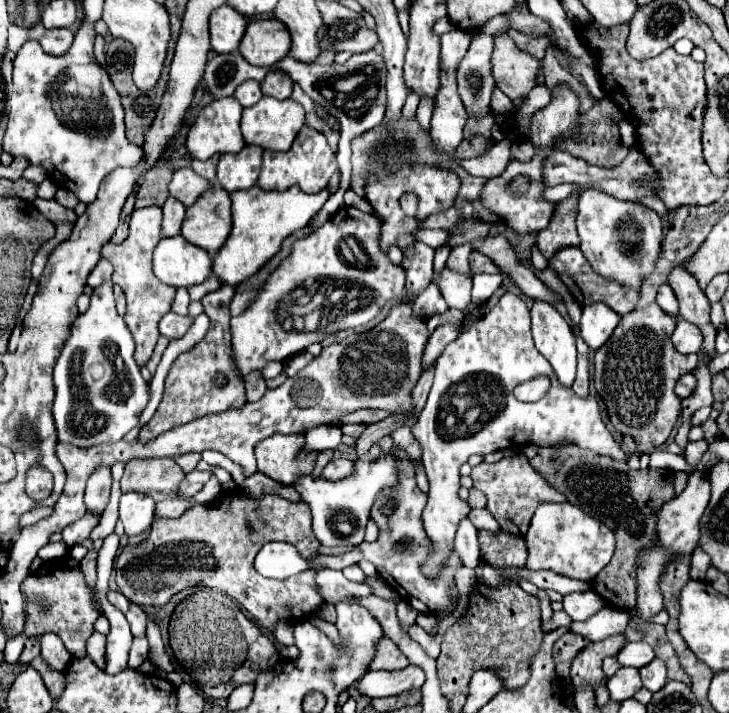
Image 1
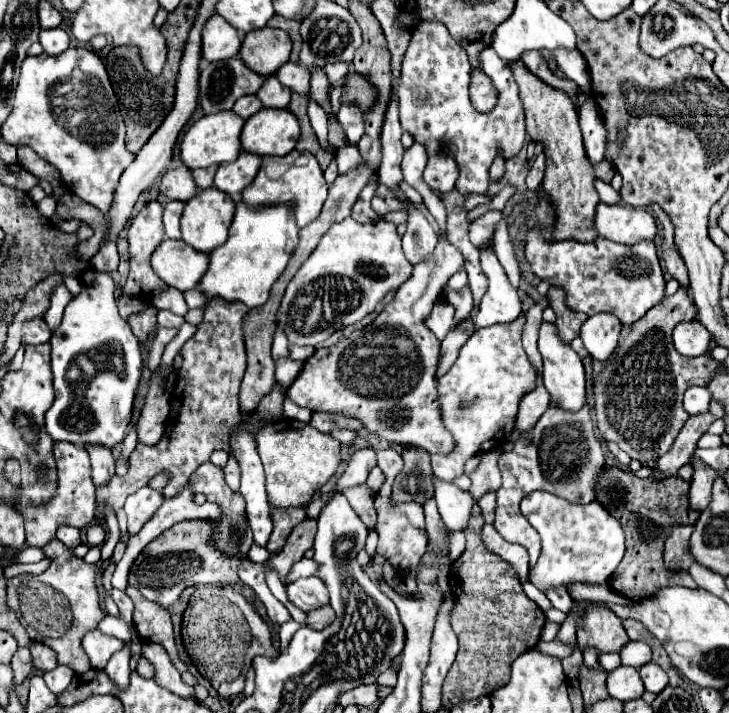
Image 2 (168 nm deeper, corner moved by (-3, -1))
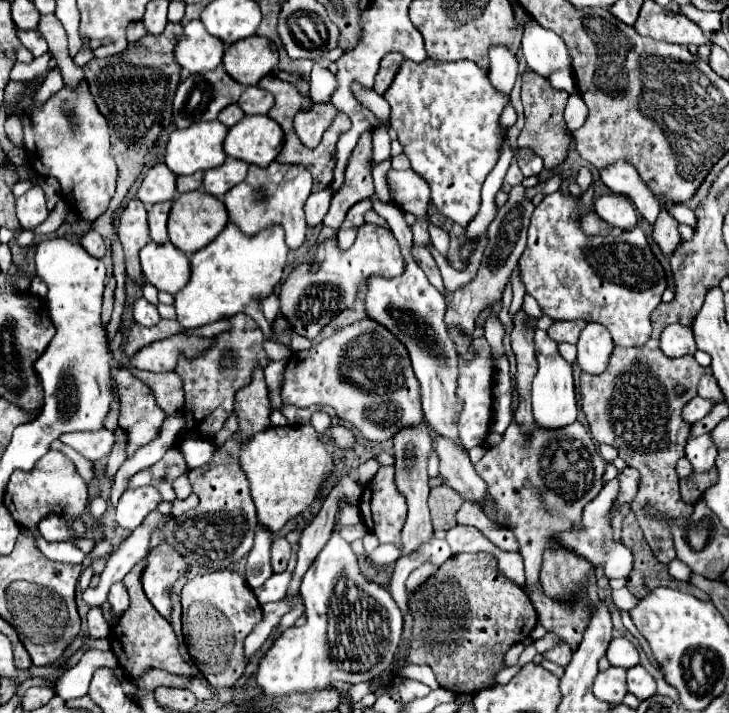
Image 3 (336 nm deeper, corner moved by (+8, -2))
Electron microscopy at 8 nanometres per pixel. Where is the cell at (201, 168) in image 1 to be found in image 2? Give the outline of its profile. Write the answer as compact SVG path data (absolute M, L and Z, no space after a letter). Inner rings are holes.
M214 167L208 169L192 169L192 177L200 189L208 189L214 185Z

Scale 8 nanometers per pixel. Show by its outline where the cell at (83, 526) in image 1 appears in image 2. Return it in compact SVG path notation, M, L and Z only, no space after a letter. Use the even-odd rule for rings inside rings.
M212 297L204 309L204 321L182 347L184 365L178 373L176 387L170 395L170 415L162 439L156 445L138 443L130 457L130 471L124 479L112 479L108 487L96 491L96 523L104 525L104 511L112 507L118 511L126 497L138 491L160 471L170 471L172 481L164 489L164 497L174 497L190 479L190 475L210 459L214 449L228 451L226 443L220 443L220 425L236 425L240 421L238 387L246 371L246 353L242 341L242 317L248 313L244 303L224 301Z

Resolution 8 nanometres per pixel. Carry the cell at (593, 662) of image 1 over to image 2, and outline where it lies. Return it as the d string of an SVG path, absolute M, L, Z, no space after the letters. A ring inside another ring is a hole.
M604 607L590 609L578 623L576 635L580 651L594 647L598 653L618 653L630 641L622 621Z

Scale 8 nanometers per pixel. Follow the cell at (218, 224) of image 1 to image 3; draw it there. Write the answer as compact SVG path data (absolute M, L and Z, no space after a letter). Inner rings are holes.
M201 190L185 192L173 202L173 208L171 208L171 214L169 214L169 222L167 222L169 240L171 240L171 244L175 248L179 248L187 256L191 256L197 250L205 248L227 226L227 222L229 222L227 210L225 210L225 204L221 200L217 200L211 194L205 194Z

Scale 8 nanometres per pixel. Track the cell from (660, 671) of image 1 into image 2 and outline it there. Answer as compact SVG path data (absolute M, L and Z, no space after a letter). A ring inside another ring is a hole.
M652 661L642 665L638 671L640 671L640 677L642 677L644 685L646 685L646 691L650 691L650 693L660 693L668 685L666 671L660 665L652 663Z

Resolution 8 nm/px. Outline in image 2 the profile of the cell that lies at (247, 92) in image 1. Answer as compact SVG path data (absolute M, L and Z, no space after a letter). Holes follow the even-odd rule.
M244 95L236 101L236 105L232 107L234 113L238 113L242 119L248 119L252 117L256 111L262 109L262 101L256 97L256 95Z

